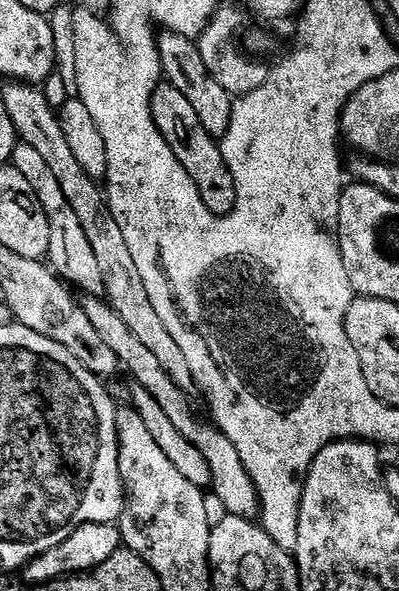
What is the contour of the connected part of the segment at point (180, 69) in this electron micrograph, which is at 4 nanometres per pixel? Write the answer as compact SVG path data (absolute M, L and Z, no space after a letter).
M165 29L156 36L156 41L164 78L171 85L175 85L175 89L179 89L179 93L183 93L183 97L187 97L191 105L195 105L199 125L207 129L211 138L220 141L231 125L234 96L229 95L227 89L223 89L223 85L219 85L215 77L211 77L211 73L207 73L207 65L203 65L203 56L197 48L197 40Z

